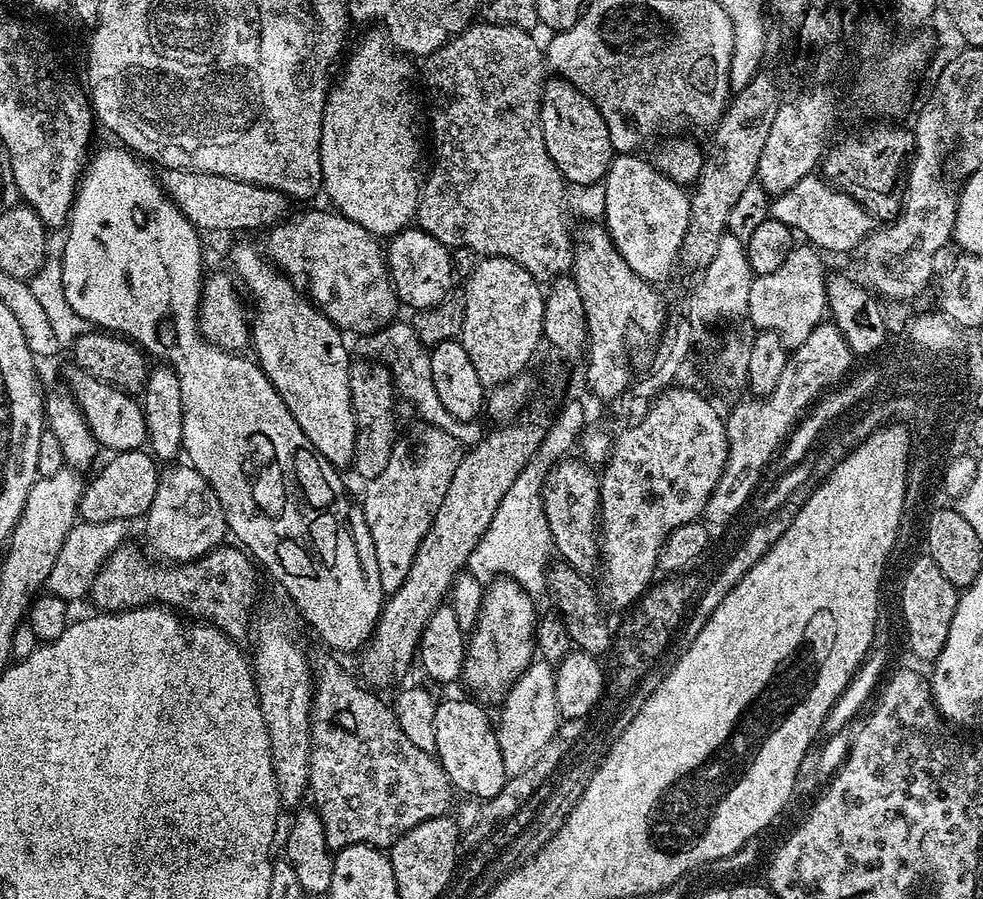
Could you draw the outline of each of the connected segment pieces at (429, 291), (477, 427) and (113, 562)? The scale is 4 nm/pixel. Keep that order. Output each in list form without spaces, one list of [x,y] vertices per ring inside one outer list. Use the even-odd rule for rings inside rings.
[[[409,226],[391,237],[386,244],[386,259],[401,305],[409,304],[412,310],[429,308],[442,303],[448,293],[453,291],[454,273],[450,249],[438,242],[438,238],[426,234],[419,226]]]
[[[395,320],[384,325],[374,333],[354,333],[342,330],[342,346],[350,358],[357,359],[379,359],[392,371],[393,384],[396,387],[397,395],[412,404],[415,412],[424,420],[429,427],[438,428],[456,438],[464,448],[469,448],[481,441],[486,434],[482,429],[481,421],[460,420],[454,418],[439,400],[438,390],[435,389],[434,376],[431,373],[431,351],[427,345],[418,338],[409,321]]]
[[[122,546],[98,570],[92,583],[90,600],[97,604],[101,613],[125,612],[128,608],[147,608],[149,606],[167,606],[188,618],[199,618],[205,624],[213,624],[218,630],[237,642],[250,632],[253,623],[252,607],[256,604],[257,565],[253,557],[243,547],[226,548],[219,546],[208,555],[188,563],[155,562],[151,564],[136,548]]]

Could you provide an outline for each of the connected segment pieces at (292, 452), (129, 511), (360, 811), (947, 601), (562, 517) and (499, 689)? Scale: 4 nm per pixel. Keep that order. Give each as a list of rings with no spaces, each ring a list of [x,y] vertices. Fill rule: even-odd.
[[[123,146],[116,148],[95,149],[90,163],[84,169],[84,175],[80,177],[80,186],[76,189],[76,201],[72,203],[72,214],[66,225],[68,237],[64,240],[64,256],[60,260],[62,266],[62,282],[64,293],[70,306],[89,325],[108,333],[115,333],[135,342],[149,357],[157,356],[160,362],[167,361],[175,368],[178,378],[182,382],[182,406],[184,407],[184,425],[182,426],[182,438],[184,439],[183,455],[187,463],[201,472],[206,482],[214,488],[218,499],[225,511],[228,531],[232,536],[236,535],[241,545],[254,557],[255,563],[261,569],[264,568],[288,591],[290,599],[296,603],[296,608],[308,619],[308,624],[329,644],[340,652],[359,653],[372,637],[372,631],[380,617],[380,611],[384,609],[386,593],[383,590],[382,580],[379,577],[378,558],[375,557],[375,546],[371,540],[371,532],[367,528],[361,505],[356,500],[348,497],[344,484],[340,481],[341,473],[333,464],[326,462],[322,454],[302,434],[298,422],[290,414],[290,410],[282,402],[280,395],[274,390],[272,383],[266,378],[255,359],[244,357],[244,354],[228,352],[225,348],[219,348],[209,344],[200,334],[200,290],[204,287],[206,279],[206,267],[204,268],[204,248],[200,245],[201,233],[174,206],[172,199],[164,192],[160,185],[157,173],[141,157],[133,154]]]
[[[135,448],[109,457],[104,465],[101,463],[95,469],[96,477],[85,483],[78,513],[79,519],[83,522],[114,522],[115,520],[132,522],[135,521],[135,516],[143,517],[154,502],[162,468],[151,451]]]
[[[332,660],[322,661],[317,668],[315,665],[308,783],[310,800],[322,818],[329,848],[339,850],[351,844],[370,844],[388,850],[398,838],[414,830],[414,826],[445,815],[452,804],[454,789],[435,755],[418,750],[418,746],[402,734],[402,726],[398,726],[391,703],[387,699],[379,700],[375,691],[365,687],[353,673],[352,676]]]
[[[920,554],[904,576],[904,589],[900,592],[898,607],[903,623],[908,624],[908,646],[911,652],[927,664],[937,659],[946,644],[957,599],[958,589],[946,582],[942,570],[938,570],[927,554]]]
[[[565,458],[556,461],[544,478],[544,509],[546,520],[550,522],[552,545],[557,557],[569,564],[578,574],[594,577],[601,567],[600,537],[600,478],[593,465],[584,458]]]
[[[499,577],[491,581],[484,594],[483,605],[480,608],[480,617],[476,629],[467,637],[466,651],[464,653],[463,683],[468,683],[468,688],[477,701],[485,705],[499,705],[514,686],[516,680],[531,666],[537,655],[537,623],[535,600],[531,593],[525,591],[515,580]]]

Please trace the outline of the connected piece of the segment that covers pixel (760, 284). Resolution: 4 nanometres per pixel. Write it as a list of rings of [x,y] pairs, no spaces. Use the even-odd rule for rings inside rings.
[[[812,246],[793,247],[790,258],[774,270],[774,274],[756,276],[748,291],[748,318],[757,329],[778,334],[785,348],[798,347],[810,330],[818,327],[826,316],[828,294],[826,289],[826,271],[820,261],[821,253]]]

